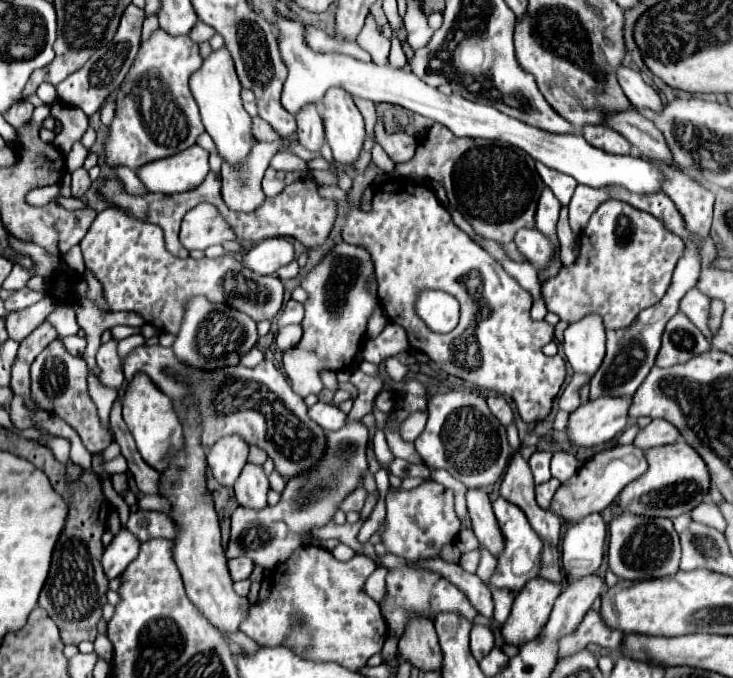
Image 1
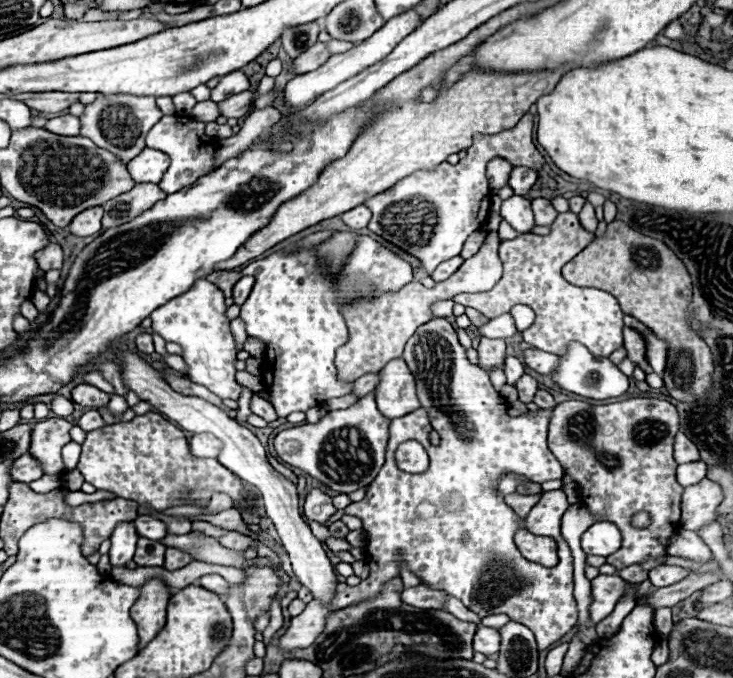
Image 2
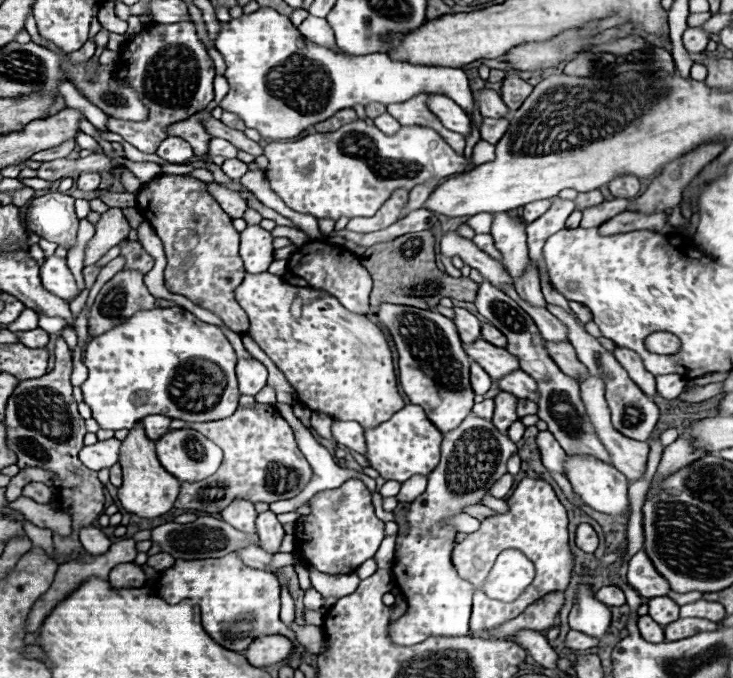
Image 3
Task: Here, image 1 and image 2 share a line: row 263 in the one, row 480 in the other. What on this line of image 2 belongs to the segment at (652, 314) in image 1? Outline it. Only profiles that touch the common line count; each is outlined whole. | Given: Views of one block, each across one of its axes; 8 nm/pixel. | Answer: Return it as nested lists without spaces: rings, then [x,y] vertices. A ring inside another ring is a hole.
[[[698,460],[698,462],[688,462],[688,464],[678,464],[678,472],[676,472],[676,478],[682,486],[692,486],[700,480],[706,478],[706,470],[708,466]]]

